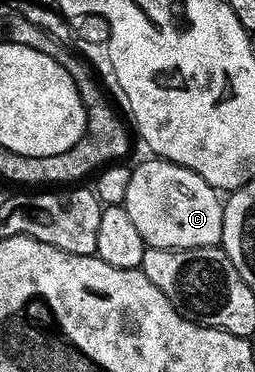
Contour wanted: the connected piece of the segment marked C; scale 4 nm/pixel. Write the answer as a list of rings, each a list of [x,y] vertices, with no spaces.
[[[150,159],[131,168],[129,190],[125,190],[121,205],[137,225],[141,238],[152,248],[216,247],[223,238],[224,201],[220,193],[185,166]]]

